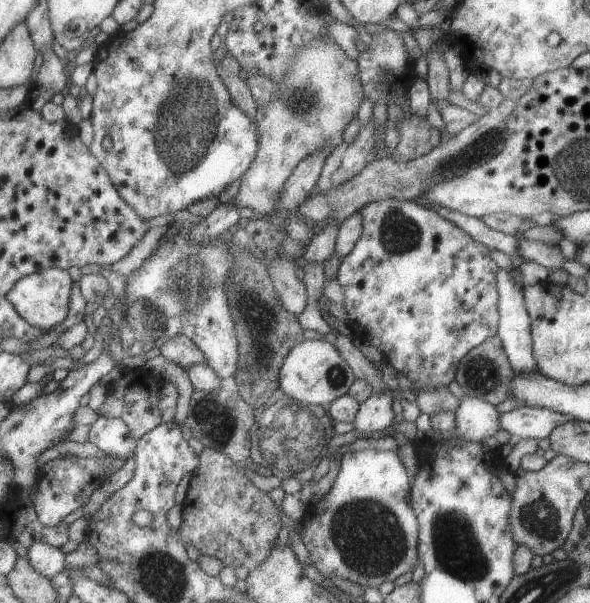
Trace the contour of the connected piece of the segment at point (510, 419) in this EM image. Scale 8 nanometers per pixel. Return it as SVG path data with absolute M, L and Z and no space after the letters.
M521 406L507 413L499 413L499 429L506 431L514 440L540 440L549 436L549 433L573 417L555 413L551 409Z

